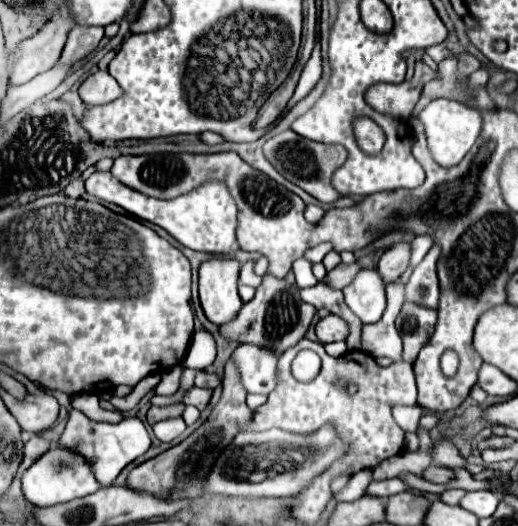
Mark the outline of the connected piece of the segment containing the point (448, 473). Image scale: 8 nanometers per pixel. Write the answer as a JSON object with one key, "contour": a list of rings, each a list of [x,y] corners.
{"contour":[[[428,467],[422,473],[422,477],[428,479],[428,481],[432,481],[432,483],[450,483],[454,479],[454,473],[448,467]]]}

